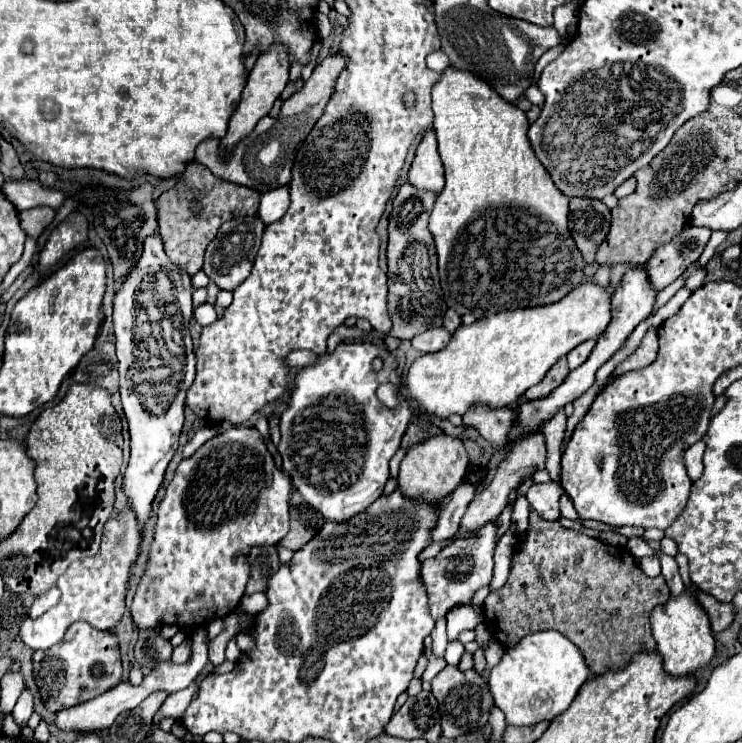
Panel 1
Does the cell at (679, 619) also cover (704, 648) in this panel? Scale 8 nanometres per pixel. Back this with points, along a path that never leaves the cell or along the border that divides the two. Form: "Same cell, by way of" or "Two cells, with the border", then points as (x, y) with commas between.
Same cell, by way of (688, 638)

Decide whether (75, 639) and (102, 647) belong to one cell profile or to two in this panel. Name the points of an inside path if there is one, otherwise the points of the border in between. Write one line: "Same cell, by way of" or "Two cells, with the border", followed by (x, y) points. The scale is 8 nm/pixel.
Same cell, by way of (89, 641)

